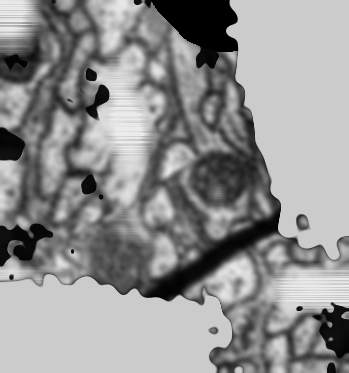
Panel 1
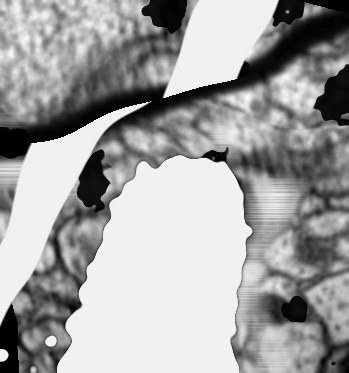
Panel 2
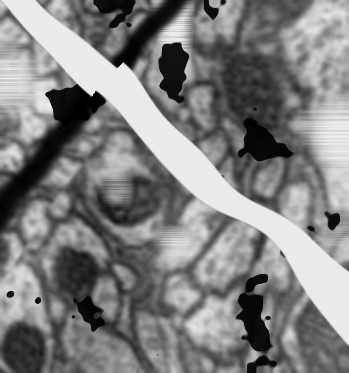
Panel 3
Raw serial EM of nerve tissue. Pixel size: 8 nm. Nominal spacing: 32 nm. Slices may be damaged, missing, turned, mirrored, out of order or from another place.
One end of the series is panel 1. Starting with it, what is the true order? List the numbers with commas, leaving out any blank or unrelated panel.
1, 2, 3

